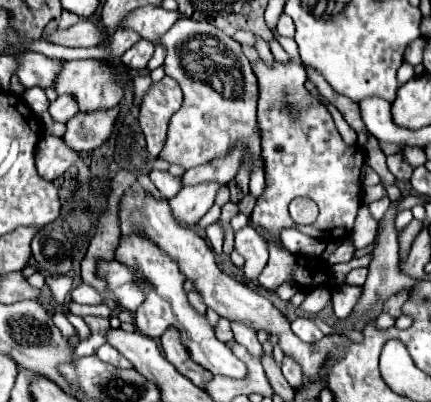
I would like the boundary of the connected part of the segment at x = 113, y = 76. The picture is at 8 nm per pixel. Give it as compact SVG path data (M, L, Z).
M72 60L72 62L64 64L62 74L54 82L54 90L58 90L58 94L72 94L78 100L80 112L106 110L106 108L114 108L122 100L128 82L132 82L136 76L144 76L144 74L150 74L150 70L148 68L132 70L132 68L124 66L122 62Z

